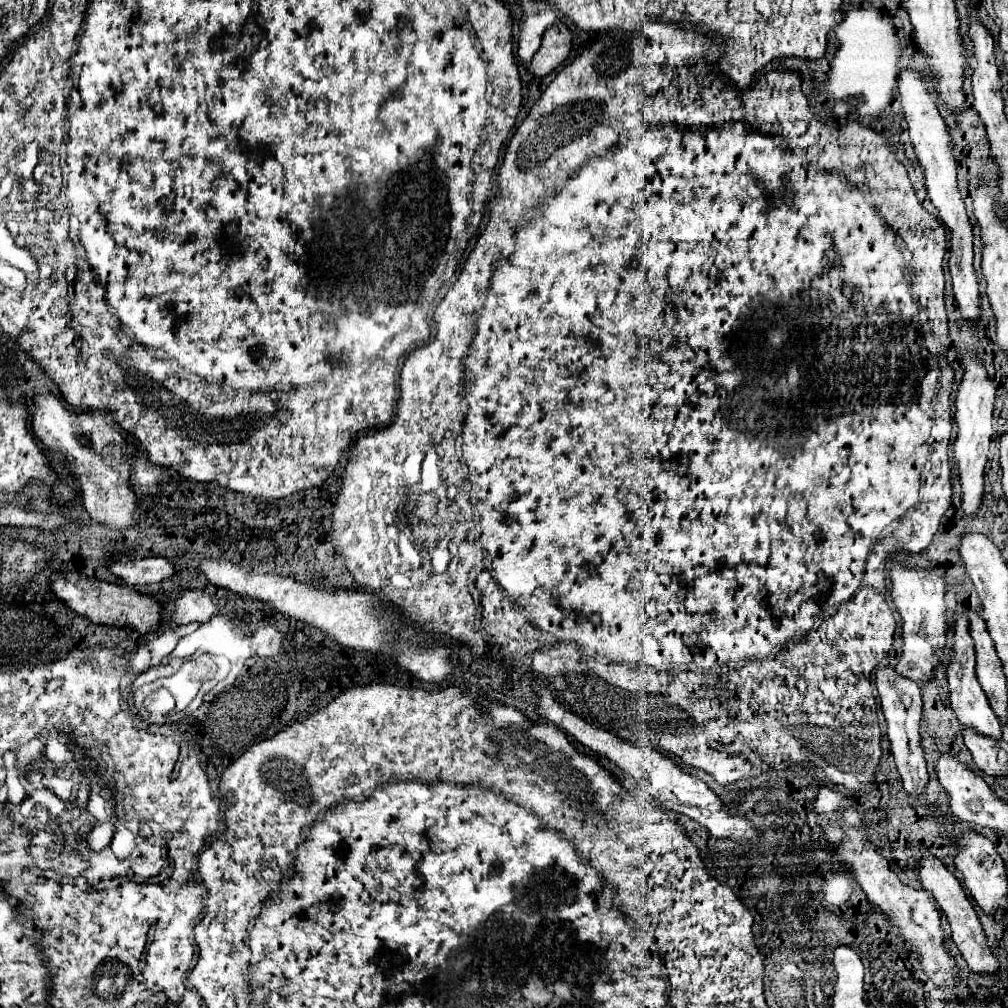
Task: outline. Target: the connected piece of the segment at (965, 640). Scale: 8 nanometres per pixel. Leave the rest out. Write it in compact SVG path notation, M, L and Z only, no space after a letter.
M957 616L955 618L955 626L953 626L953 648L951 648L951 660L947 664L947 672L945 672L947 684L949 684L949 700L951 700L951 708L955 710L959 722L963 728L977 728L977 732L991 736L991 738L1001 738L1001 722L995 716L983 688L977 682L975 676L975 648L973 648L973 640L969 636L969 622L965 616Z

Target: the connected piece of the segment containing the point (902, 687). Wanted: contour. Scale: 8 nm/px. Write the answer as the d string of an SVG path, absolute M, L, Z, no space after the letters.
M891 666L881 668L877 674L877 692L879 692L879 700L881 700L881 708L885 714L885 722L887 722L887 736L889 736L889 744L891 744L891 752L895 756L895 764L899 770L899 776L903 780L903 788L909 794L919 794L925 790L927 784L927 768L925 768L925 758L923 758L923 750L921 750L921 736L919 736L919 720L921 720L921 692L919 692L919 684L907 676L897 674Z

